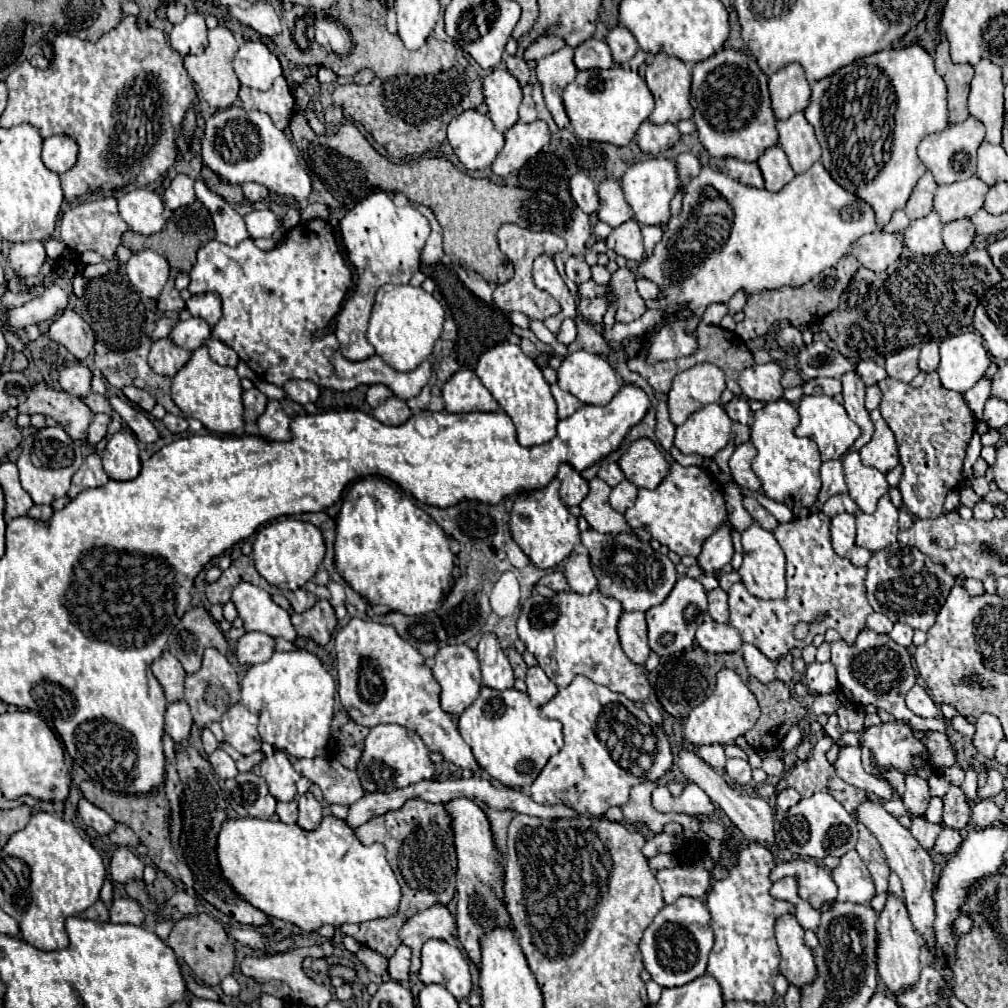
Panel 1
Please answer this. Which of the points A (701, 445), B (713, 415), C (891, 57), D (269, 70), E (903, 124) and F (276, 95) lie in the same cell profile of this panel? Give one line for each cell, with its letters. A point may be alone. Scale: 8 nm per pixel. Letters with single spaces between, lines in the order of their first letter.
A B
C E
D
F

